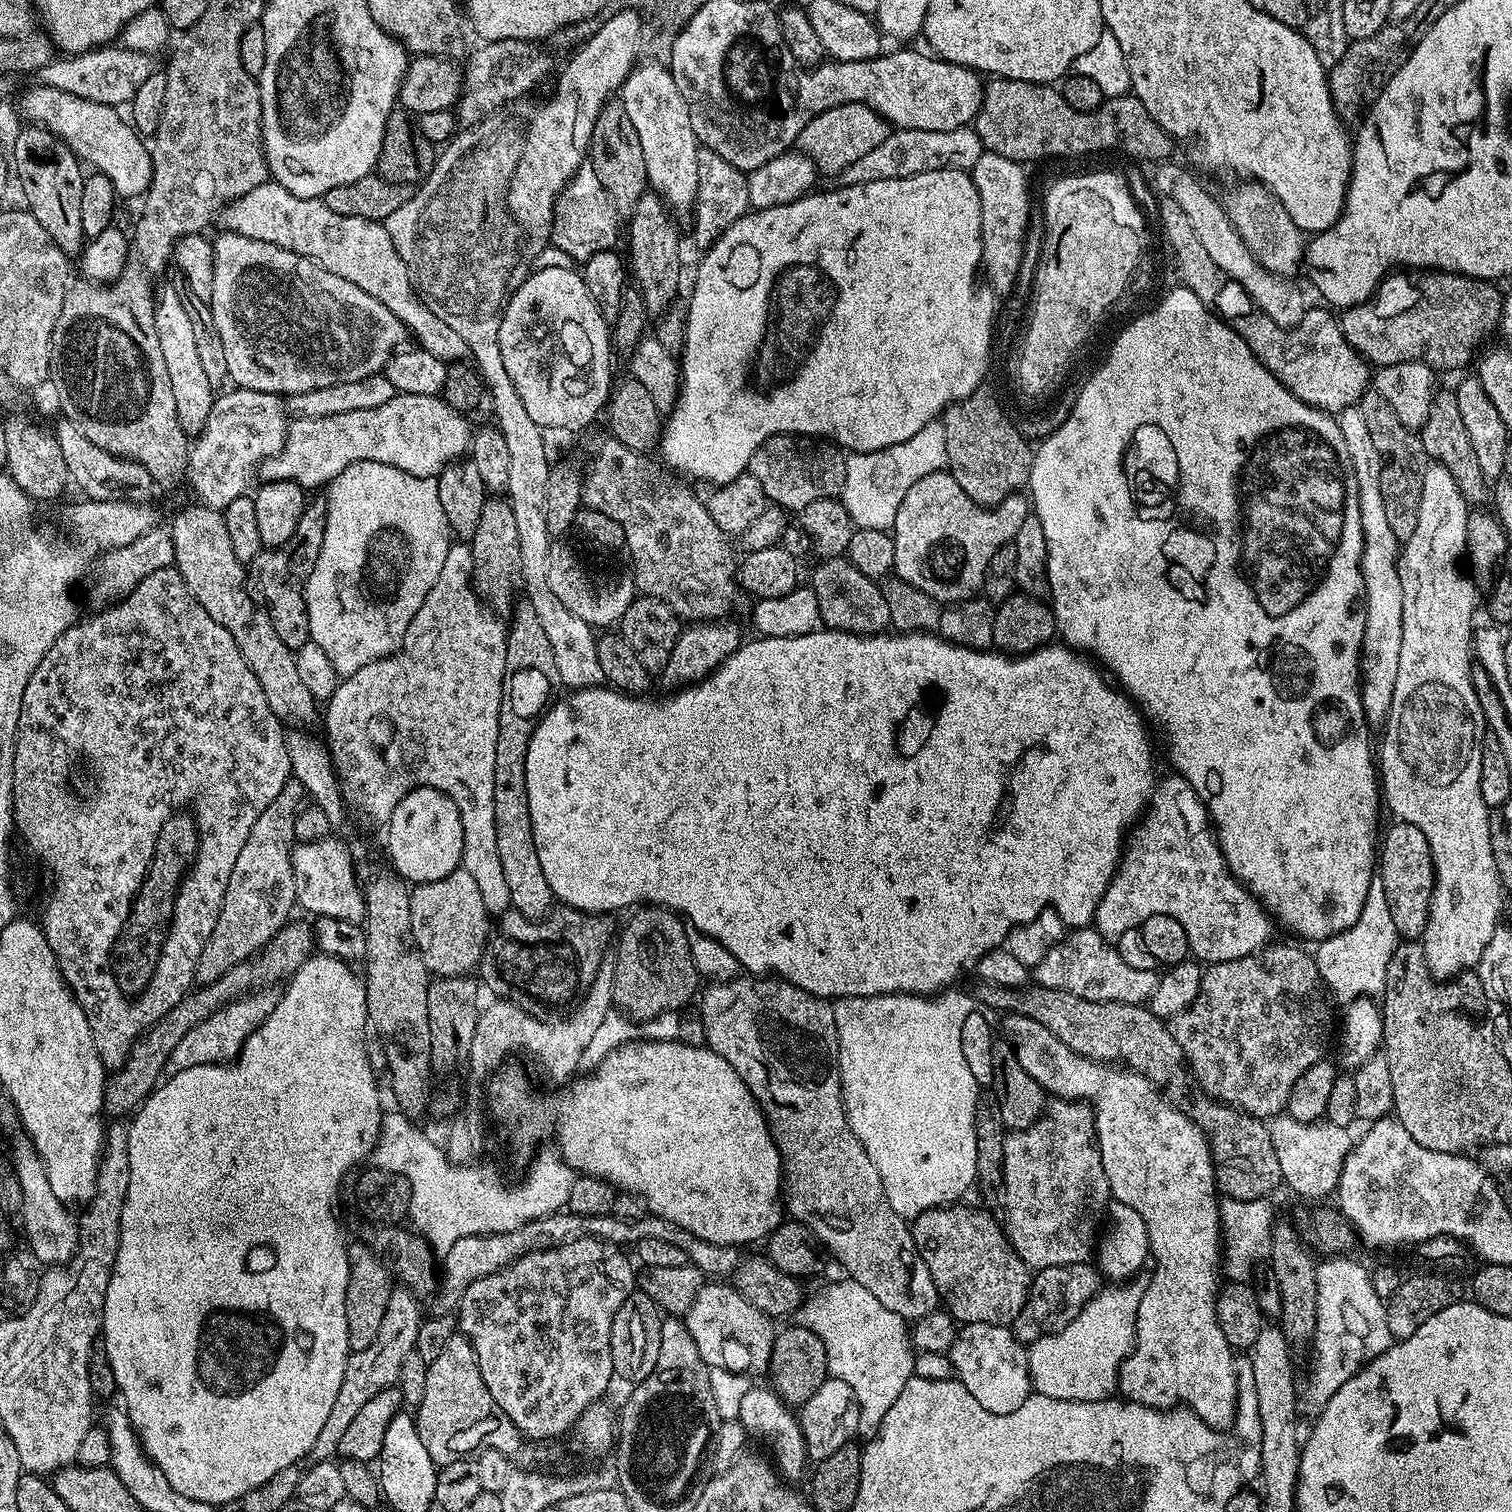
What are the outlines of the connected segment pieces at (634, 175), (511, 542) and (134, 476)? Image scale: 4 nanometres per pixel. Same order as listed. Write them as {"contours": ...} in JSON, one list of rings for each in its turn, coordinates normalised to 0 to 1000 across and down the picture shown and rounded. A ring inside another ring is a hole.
{"contours":[[[[409,65],[403,65],[402,68],[398,70],[393,81],[392,95],[389,96],[388,103],[393,114],[396,115],[396,120],[403,127],[409,142],[413,144],[417,144],[422,131],[429,124],[429,121],[425,96],[422,95],[422,86],[419,86],[417,77],[414,76],[414,70]]],[[[321,330],[316,351],[313,351],[311,362],[312,364],[312,388],[314,389],[315,394],[321,397],[326,405],[338,405],[340,401],[339,386],[342,386],[344,378],[344,359],[343,358],[343,348],[340,345],[340,337],[336,334],[335,330]]],[[[40,276],[36,282],[36,288],[41,303],[44,303],[44,308],[45,309],[45,315],[54,323],[55,327],[60,331],[87,331],[88,332],[95,332],[99,330],[101,323],[102,323],[102,318],[97,311],[94,308],[88,304],[81,304],[79,302],[73,300],[70,298],[67,298],[67,295],[62,295],[62,292],[60,292],[60,290],[57,290],[57,287],[54,287],[54,284],[48,278]]]]}

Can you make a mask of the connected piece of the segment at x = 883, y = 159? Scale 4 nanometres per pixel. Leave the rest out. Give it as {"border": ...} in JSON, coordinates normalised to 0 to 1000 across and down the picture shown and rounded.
{"border":[[[642,83],[627,87],[591,85],[583,96],[578,97],[572,104],[563,108],[560,112],[556,114],[553,119],[558,124],[604,117],[604,115],[614,114],[615,112],[636,112],[640,114],[647,107],[649,101],[649,92]]]}

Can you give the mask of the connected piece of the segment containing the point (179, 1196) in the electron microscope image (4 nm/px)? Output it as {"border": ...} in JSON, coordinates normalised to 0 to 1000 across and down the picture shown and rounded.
{"border":[[[207,631],[190,649],[188,659],[183,661],[180,670],[165,684],[155,701],[147,704],[134,704],[126,705],[126,708],[120,708],[116,712],[111,712],[105,718],[101,720],[95,729],[90,733],[85,743],[85,768],[86,769],[86,782],[83,787],[83,795],[81,798],[79,806],[79,823],[75,835],[75,840],[73,845],[73,851],[70,851],[70,861],[69,862],[69,878],[67,879],[67,889],[71,896],[71,902],[74,904],[74,910],[82,923],[81,931],[85,937],[85,940],[90,945],[95,962],[107,972],[112,983],[118,985],[118,988],[131,993],[147,996],[155,991],[160,991],[160,988],[165,988],[173,980],[179,980],[184,972],[189,972],[198,969],[200,963],[203,964],[208,956],[208,951],[213,946],[216,937],[218,935],[218,930],[221,930],[221,925],[226,917],[226,909],[229,906],[229,901],[231,896],[230,891],[230,872],[229,872],[229,851],[231,845],[230,837],[230,823],[228,820],[228,815],[225,813],[225,807],[222,805],[222,793],[225,791],[225,782],[228,777],[235,770],[240,771],[244,767],[247,758],[251,752],[251,743],[254,741],[254,735],[251,733],[251,720],[249,718],[249,712],[246,710],[246,701],[243,699],[243,693],[241,691],[241,679],[244,679],[243,671],[243,655],[241,649],[233,644],[233,638],[222,632]]]}

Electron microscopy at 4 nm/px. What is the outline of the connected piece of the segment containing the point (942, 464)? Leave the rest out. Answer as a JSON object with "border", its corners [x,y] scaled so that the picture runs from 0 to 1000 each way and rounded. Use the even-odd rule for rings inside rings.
{"border":[[[621,277],[616,278],[604,290],[599,290],[599,292],[594,292],[594,295],[589,295],[580,299],[564,299],[560,302],[559,308],[559,321],[557,330],[566,349],[575,351],[589,350],[591,343],[594,340],[594,335],[597,335],[597,329],[599,329],[602,321],[612,313],[624,312],[626,310],[626,284]]]}

